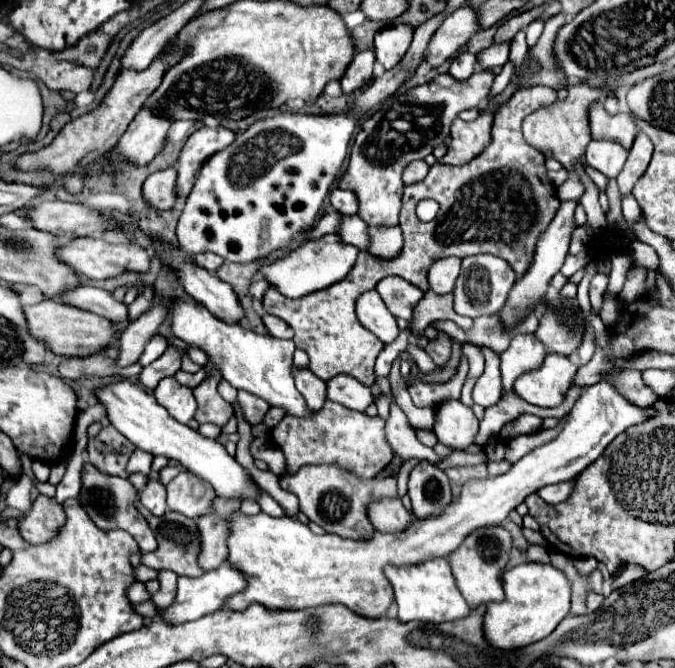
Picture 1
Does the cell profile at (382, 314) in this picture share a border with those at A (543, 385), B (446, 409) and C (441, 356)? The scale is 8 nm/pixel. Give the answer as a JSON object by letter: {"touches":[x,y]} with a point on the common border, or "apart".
{"A":"apart","B":"apart","C":"apart"}

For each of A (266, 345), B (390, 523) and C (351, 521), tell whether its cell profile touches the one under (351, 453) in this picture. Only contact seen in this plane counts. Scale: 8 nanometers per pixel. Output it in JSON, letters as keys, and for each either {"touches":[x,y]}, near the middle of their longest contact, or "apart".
{"A":{"touches":[300,416]},"B":"apart","C":{"touches":[333,465]}}

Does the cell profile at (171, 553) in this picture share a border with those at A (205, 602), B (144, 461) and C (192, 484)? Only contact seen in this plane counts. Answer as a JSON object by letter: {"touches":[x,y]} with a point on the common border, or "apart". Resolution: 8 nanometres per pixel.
{"A":{"touches":[191,576]},"B":"apart","C":{"touches":[182,514]}}

